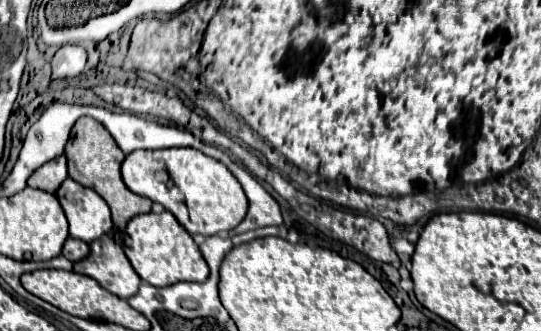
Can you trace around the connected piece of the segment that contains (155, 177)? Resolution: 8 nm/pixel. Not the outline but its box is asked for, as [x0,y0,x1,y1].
[122,149,248,235]

